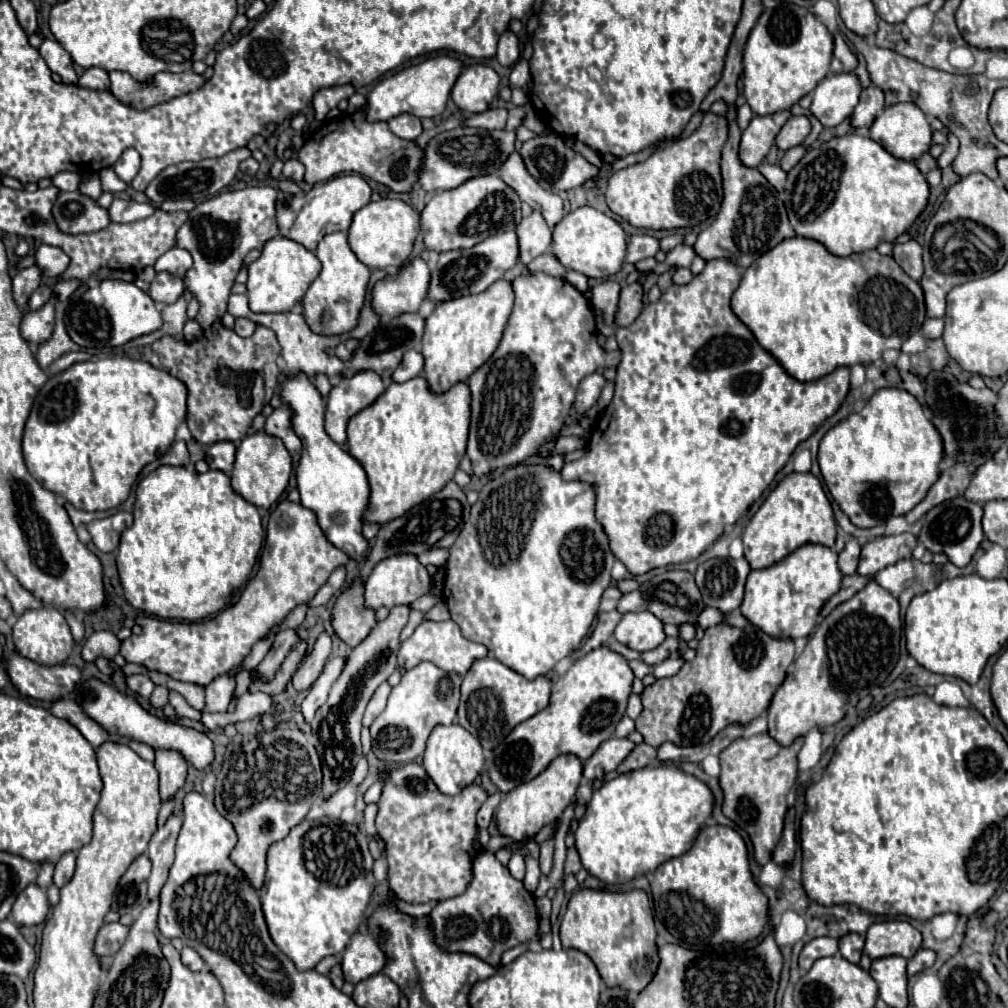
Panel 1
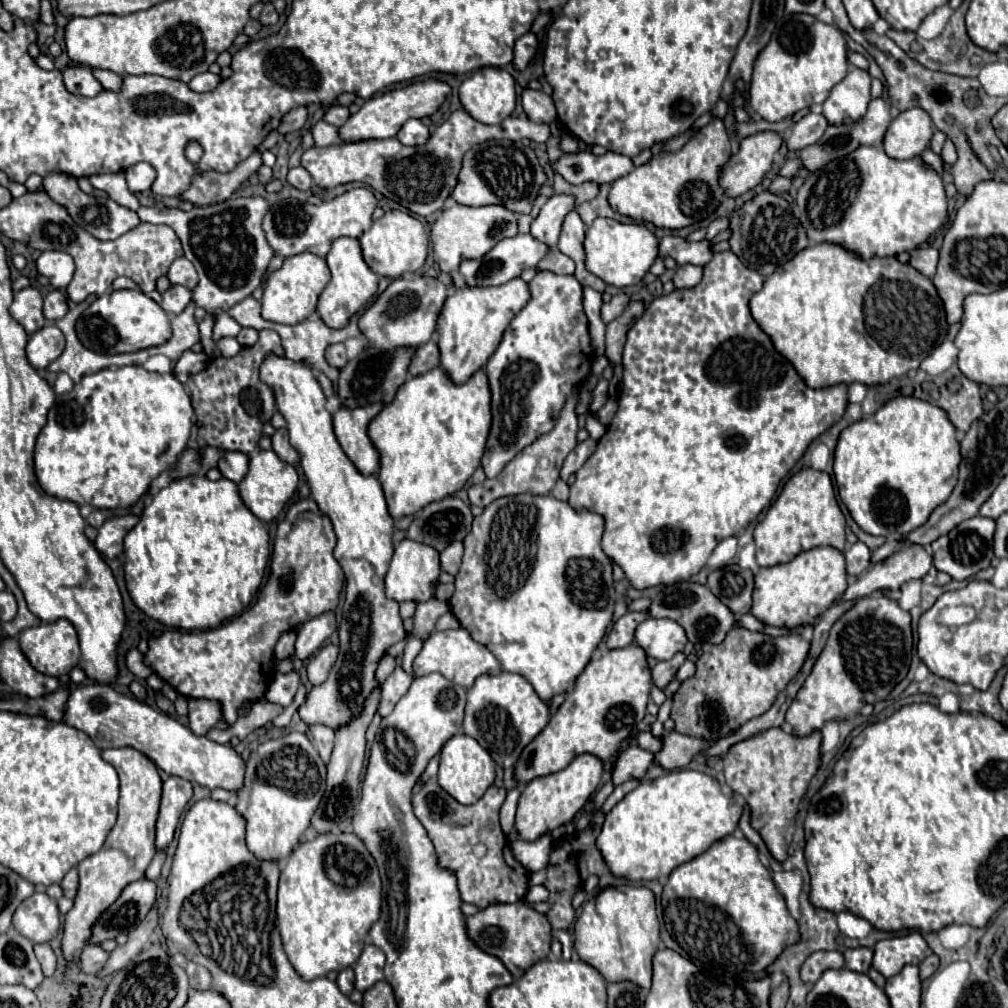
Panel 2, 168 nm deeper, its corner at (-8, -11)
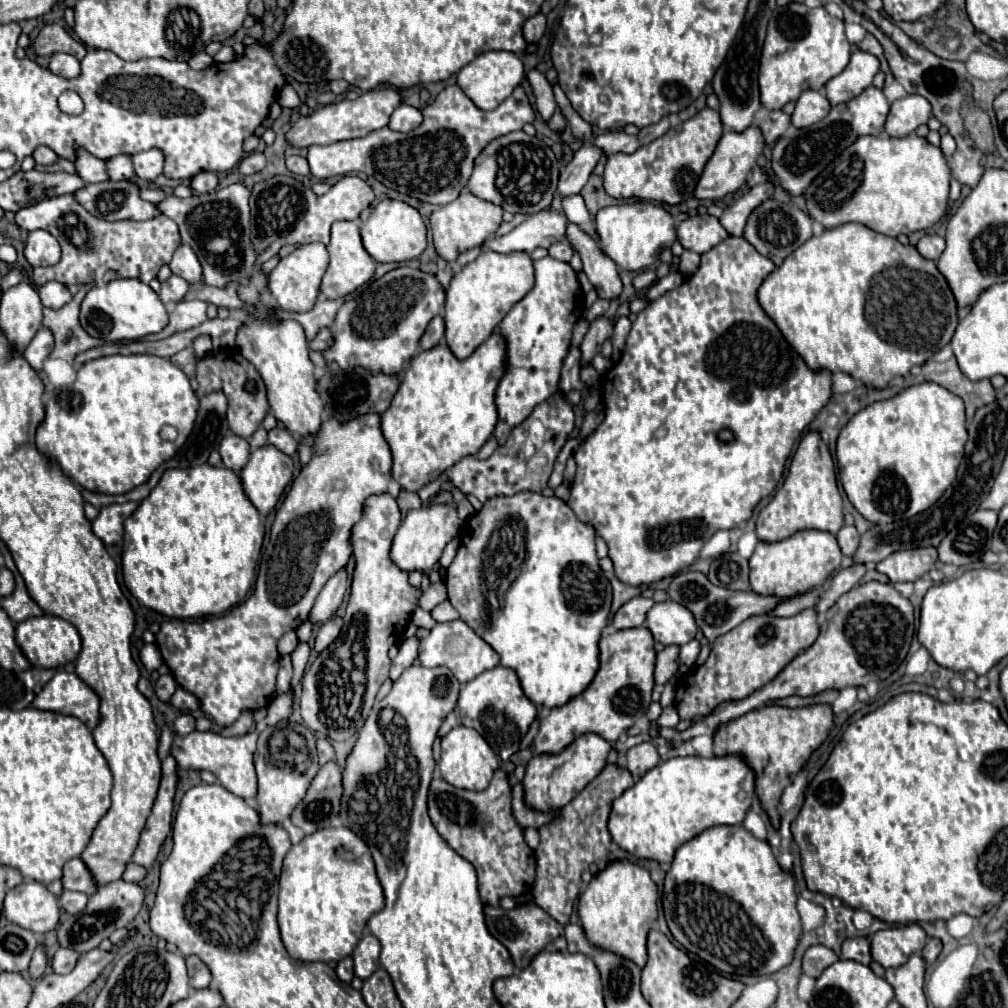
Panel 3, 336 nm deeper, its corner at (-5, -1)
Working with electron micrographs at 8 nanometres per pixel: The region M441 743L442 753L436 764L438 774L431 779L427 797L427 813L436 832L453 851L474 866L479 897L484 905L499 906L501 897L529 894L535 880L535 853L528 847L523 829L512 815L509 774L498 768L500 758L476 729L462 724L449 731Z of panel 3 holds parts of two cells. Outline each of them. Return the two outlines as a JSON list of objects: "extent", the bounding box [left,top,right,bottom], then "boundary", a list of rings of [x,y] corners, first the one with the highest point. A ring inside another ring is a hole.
[{"extent":[436,724,500,791],"boundary":[[[459,724],[442,738],[441,743],[442,753],[439,763],[436,764],[441,779],[458,789],[483,791],[488,787],[494,771],[499,766],[500,758],[476,729]]]},{"extent":[427,769,536,906],"boundary":[[[503,769],[494,771],[490,784],[483,791],[470,791],[454,788],[441,776],[435,774],[428,788],[427,813],[436,828],[436,832],[446,844],[456,851],[465,861],[474,866],[477,875],[479,897],[483,904],[499,906],[501,897],[519,897],[531,892],[535,880],[536,858],[534,850],[528,847],[524,839],[523,829],[519,826],[511,810],[511,787],[509,774]]]}]

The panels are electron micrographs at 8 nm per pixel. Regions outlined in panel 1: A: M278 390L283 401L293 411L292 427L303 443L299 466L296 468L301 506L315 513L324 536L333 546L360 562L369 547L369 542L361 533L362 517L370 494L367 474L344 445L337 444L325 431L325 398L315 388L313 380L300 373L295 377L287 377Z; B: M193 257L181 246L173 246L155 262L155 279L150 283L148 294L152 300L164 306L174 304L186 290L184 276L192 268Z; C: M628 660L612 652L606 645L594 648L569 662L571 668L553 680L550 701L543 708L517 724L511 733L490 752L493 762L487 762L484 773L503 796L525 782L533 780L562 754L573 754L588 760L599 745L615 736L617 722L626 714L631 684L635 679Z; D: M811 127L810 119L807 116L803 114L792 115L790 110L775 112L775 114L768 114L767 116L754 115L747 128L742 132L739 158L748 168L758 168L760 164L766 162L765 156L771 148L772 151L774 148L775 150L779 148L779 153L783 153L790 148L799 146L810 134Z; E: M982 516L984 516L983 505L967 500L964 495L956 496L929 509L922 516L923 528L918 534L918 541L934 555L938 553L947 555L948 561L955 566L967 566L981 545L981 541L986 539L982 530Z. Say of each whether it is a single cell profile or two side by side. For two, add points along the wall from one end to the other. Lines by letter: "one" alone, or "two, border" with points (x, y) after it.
A: one
B: two, border (156, 272), (164, 270), (182, 278)
C: one
D: two, border (792, 115), (776, 134), (775, 147)
E: one

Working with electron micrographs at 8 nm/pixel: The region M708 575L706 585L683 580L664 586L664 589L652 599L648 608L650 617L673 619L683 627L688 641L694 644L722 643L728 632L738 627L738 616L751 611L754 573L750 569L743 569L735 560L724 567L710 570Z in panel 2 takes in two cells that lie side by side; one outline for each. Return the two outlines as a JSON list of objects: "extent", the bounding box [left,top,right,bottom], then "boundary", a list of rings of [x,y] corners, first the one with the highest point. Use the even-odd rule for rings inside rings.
[{"extent":[706,560,754,616],"boundary":[[[735,560],[710,570],[708,575],[706,586],[720,603],[725,604],[735,616],[750,613],[754,589],[754,573],[750,569],[743,569]]]},{"extent":[648,580,738,645],"boundary":[[[690,580],[664,586],[664,589],[652,599],[648,614],[650,617],[673,619],[679,623],[680,627],[683,627],[688,641],[694,644],[697,642],[713,645],[722,643],[728,632],[738,627],[738,616],[735,616],[735,613],[732,613],[725,604],[720,603],[719,599],[711,594],[709,587]]]}]

